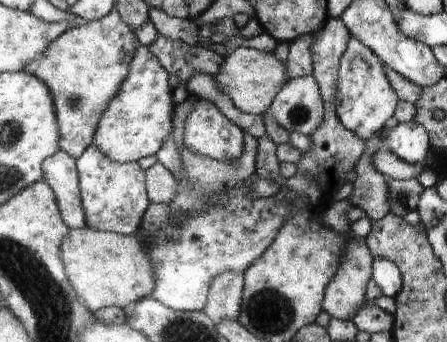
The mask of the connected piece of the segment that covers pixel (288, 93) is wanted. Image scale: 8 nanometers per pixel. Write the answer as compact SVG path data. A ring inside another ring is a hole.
M308 74L290 78L275 96L267 114L271 114L285 130L301 132L309 137L323 124L325 106L318 81Z

